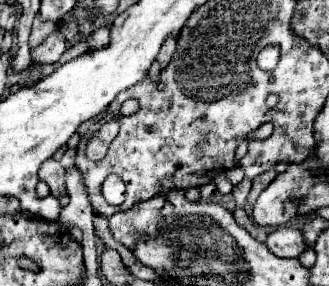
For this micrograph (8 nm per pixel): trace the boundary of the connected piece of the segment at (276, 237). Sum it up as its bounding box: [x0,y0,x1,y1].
[266,226,308,258]

